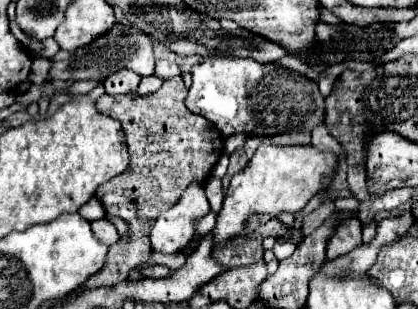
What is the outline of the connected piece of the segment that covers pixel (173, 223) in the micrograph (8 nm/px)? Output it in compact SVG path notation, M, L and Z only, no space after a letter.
M192 183L178 203L156 219L150 231L152 251L162 255L176 255L184 251L196 233L196 221L208 211L210 205L204 195L204 187L200 183Z

